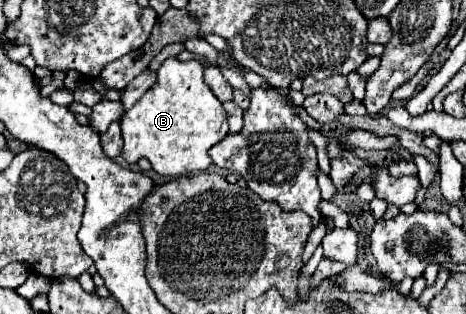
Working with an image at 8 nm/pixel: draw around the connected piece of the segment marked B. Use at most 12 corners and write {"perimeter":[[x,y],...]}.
{"perimeter":[[165,59],[121,117],[129,163],[211,167],[229,131],[199,61]]}

